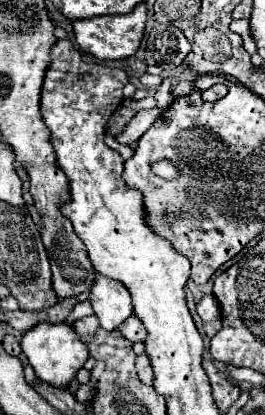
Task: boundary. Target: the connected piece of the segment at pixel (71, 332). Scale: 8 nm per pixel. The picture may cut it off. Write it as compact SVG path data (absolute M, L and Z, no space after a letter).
M39 323L33 329L23 333L21 339L21 349L29 359L29 365L35 369L35 373L39 375L41 381L53 385L53 387L69 387L71 379L77 375L77 371L85 365L89 351L87 345L83 345L81 337L77 335L77 331L67 325L67 323Z

